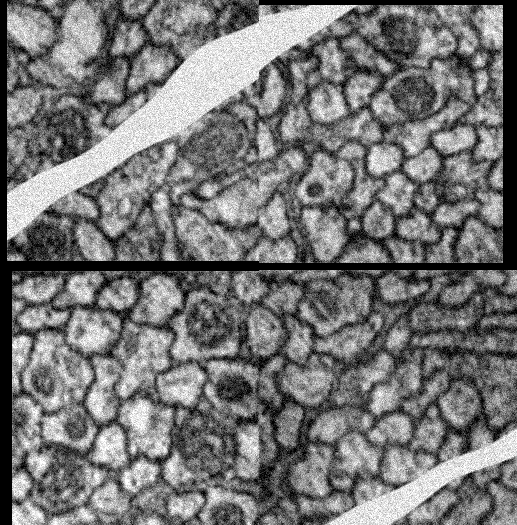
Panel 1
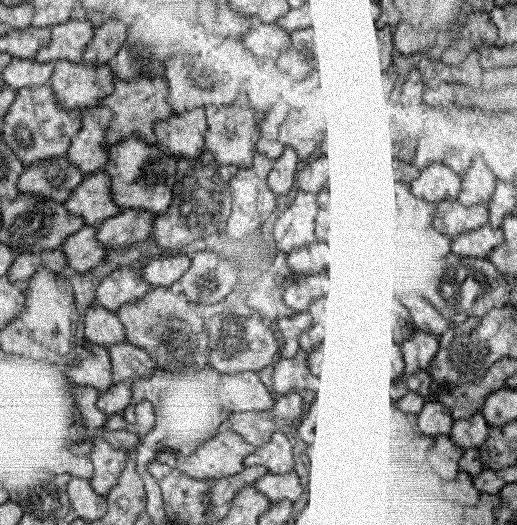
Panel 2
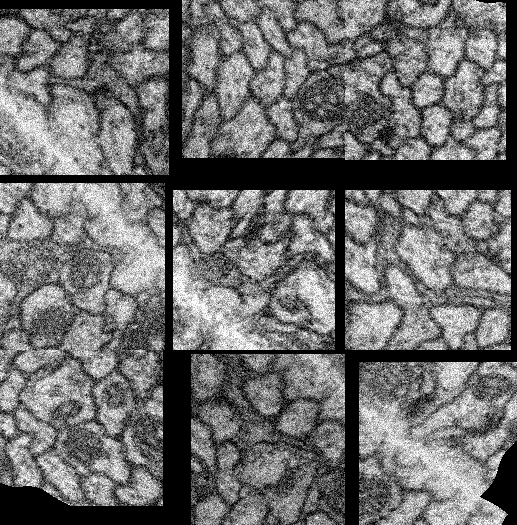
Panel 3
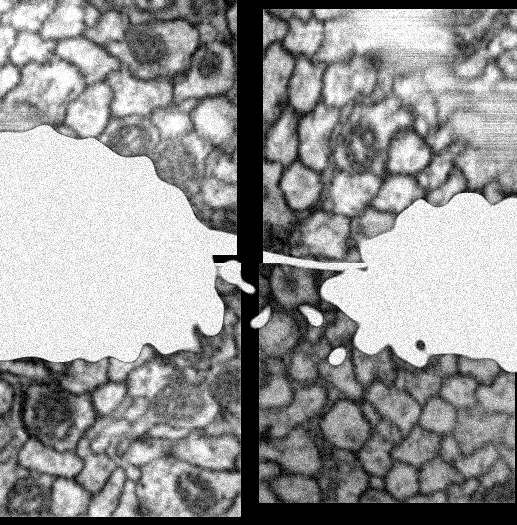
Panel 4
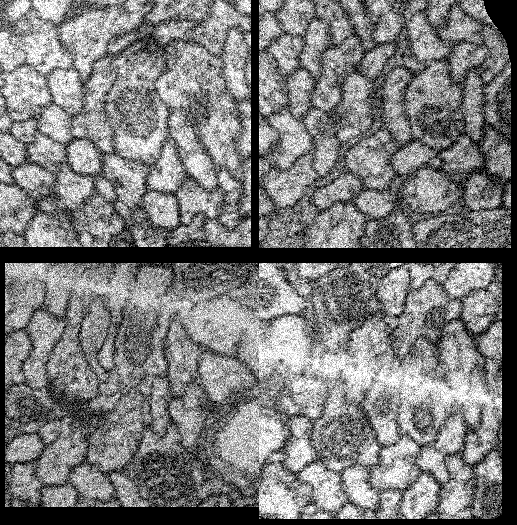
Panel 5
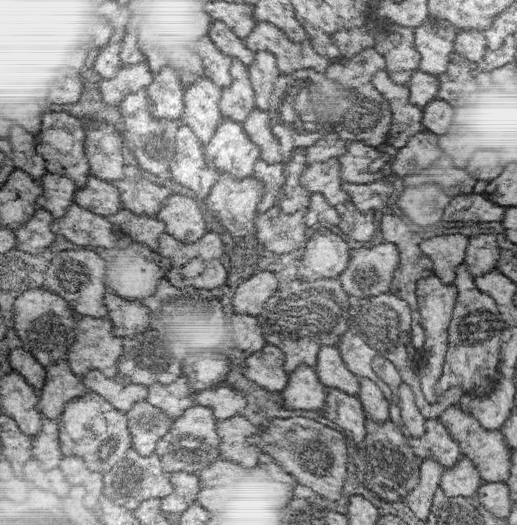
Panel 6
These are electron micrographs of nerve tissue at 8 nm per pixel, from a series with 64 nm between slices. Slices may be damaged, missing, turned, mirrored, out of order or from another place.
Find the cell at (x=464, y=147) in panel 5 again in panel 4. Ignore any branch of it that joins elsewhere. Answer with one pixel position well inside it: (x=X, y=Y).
(x=308, y=37)

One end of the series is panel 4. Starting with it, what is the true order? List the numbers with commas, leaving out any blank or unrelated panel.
4, 6, 3, 2, 1, 5

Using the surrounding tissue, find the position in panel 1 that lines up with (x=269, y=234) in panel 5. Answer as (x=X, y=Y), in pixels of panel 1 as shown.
(x=272, y=500)

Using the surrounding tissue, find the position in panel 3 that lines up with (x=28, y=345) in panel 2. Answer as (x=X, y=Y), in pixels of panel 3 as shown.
(x=293, y=495)

